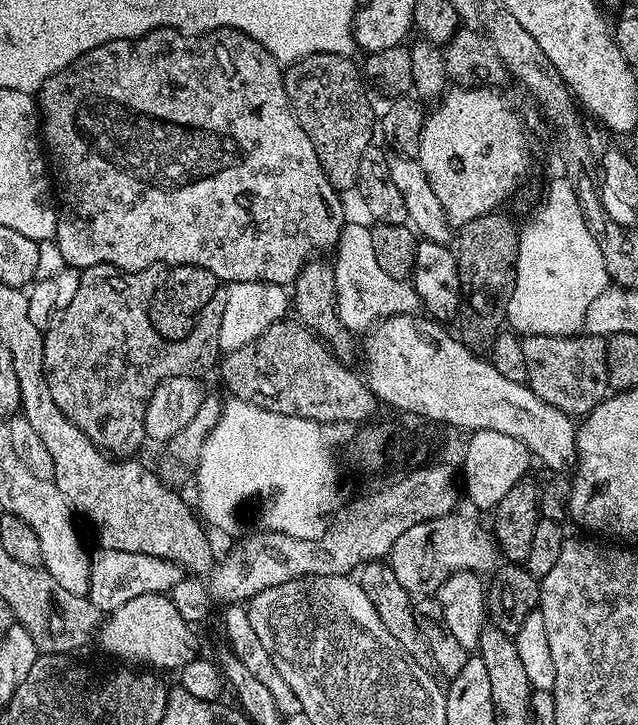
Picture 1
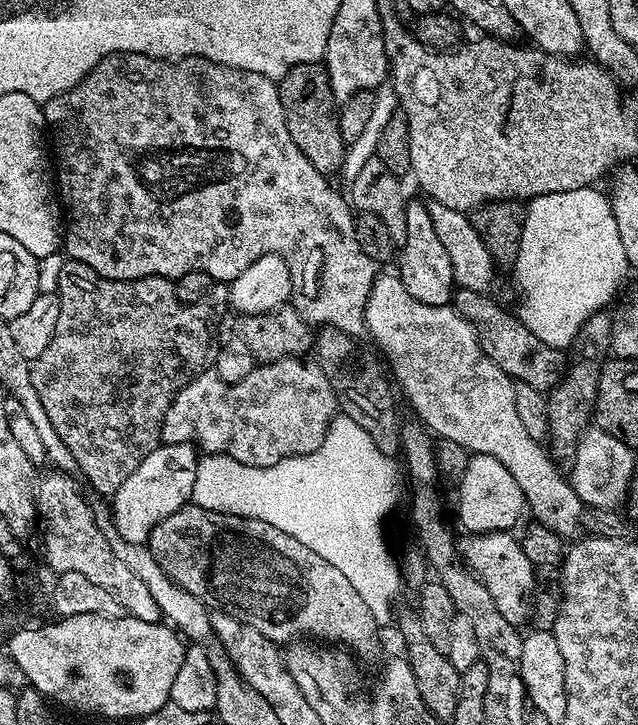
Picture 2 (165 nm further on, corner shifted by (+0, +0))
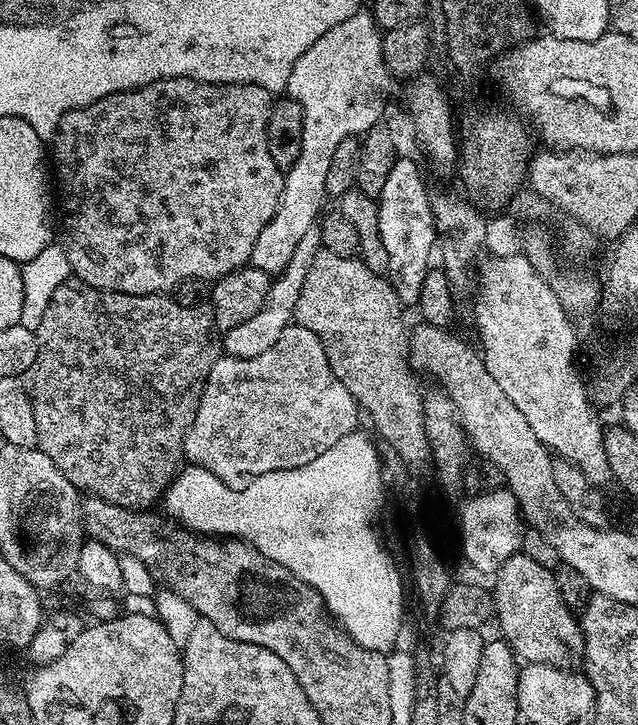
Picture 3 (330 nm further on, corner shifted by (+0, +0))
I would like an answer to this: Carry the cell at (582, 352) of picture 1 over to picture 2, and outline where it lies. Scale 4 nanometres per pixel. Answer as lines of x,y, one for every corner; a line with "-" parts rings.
457,287
454,292
454,307
472,325
484,353
507,376
511,376
513,381
534,386
534,390
539,392
545,394
551,392
566,371
565,353
561,349
538,342
538,338
534,338
534,334
526,330
526,326
515,311
507,312
490,297
491,295
483,292

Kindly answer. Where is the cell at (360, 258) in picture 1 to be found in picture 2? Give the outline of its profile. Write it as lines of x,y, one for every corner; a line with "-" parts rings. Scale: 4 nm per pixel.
377,275
374,286
370,290
370,298
364,311
364,327
367,335
384,351
383,359
390,369
393,381
404,391
410,407
416,416
432,432
437,432
440,440
458,442
458,446
468,449
469,453
481,452
487,456
498,458
510,474
514,474
514,482
524,495
527,511
532,512
531,519
535,523
554,530
562,538
576,538
581,535
580,523
584,520
586,505
574,494
571,483
552,465
545,445
532,440
530,434
522,427
518,419
518,410
514,410
515,385
511,376
507,376
489,356
484,353
478,342
472,325
452,306
426,306
426,302
418,302
406,290
399,275

